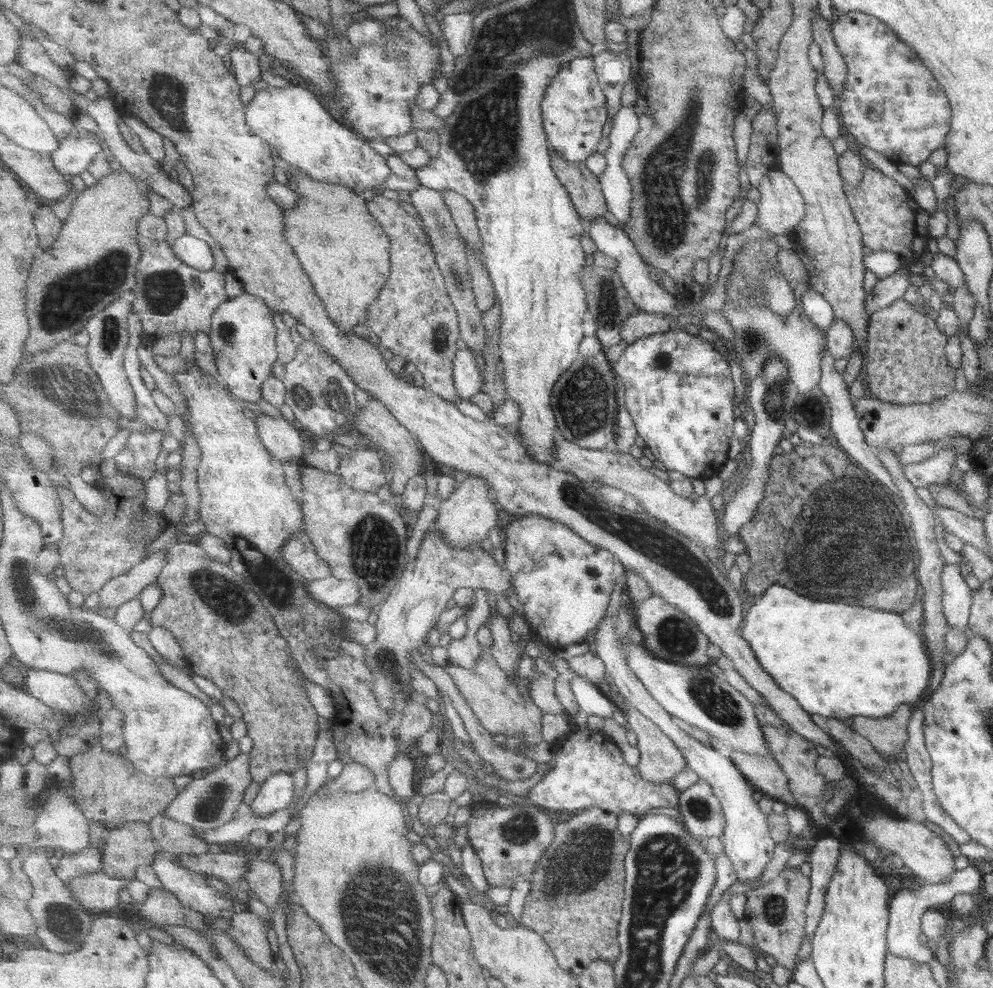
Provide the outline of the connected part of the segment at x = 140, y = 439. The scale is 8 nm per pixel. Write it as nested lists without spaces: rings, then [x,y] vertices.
[[[131,430],[125,447],[114,458],[117,466],[141,479],[148,480],[158,471],[158,459],[163,450],[164,431],[142,433]]]

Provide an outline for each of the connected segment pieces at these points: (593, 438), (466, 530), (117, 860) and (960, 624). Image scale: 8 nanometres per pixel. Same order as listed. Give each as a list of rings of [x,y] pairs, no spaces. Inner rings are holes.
[[[582,355],[577,363],[566,371],[555,386],[554,412],[557,412],[561,437],[592,450],[612,449],[618,441],[619,396],[616,364],[605,356]]]
[[[480,475],[460,476],[455,492],[448,500],[442,502],[439,515],[433,524],[436,529],[442,530],[442,535],[460,547],[472,547],[474,543],[481,543],[490,538],[490,532],[500,522],[500,510],[496,504],[492,483]]]
[[[128,822],[108,830],[102,872],[132,881],[142,865],[154,865],[160,848],[150,822]]]
[[[945,564],[941,577],[943,613],[947,625],[964,632],[971,611],[971,590],[962,576],[961,564]]]

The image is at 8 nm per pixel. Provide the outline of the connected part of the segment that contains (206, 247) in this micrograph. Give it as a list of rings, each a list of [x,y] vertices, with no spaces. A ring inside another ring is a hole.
[[[186,234],[173,242],[174,250],[178,256],[182,258],[194,268],[203,271],[211,271],[216,266],[216,258],[210,244],[202,238],[196,238],[192,234]]]

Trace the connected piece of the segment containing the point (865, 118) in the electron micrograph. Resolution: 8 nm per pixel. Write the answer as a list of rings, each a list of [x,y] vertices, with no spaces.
[[[865,12],[840,14],[840,18],[832,22],[831,33],[848,70],[841,94],[836,99],[836,107],[840,110],[839,121],[843,132],[850,140],[882,154],[894,164],[917,167],[927,161],[935,150],[944,148],[947,132],[951,128],[950,102],[930,70],[922,66],[916,52],[908,44],[900,42],[890,26]]]

